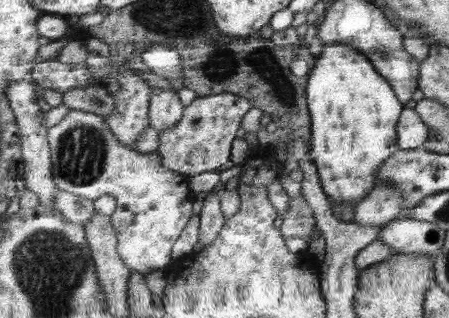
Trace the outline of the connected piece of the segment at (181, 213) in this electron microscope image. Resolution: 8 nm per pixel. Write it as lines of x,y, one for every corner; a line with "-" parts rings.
72,110
67,118
49,129
48,138
52,149
52,166
57,187
93,201
111,195
118,201
118,209
112,215
118,233
121,259
130,268
144,276
166,268
172,263
172,249
184,229
195,217
193,214
194,193
189,189
189,177
182,176
164,166
159,151
139,153
133,147
124,146
108,127
101,115
87,111

